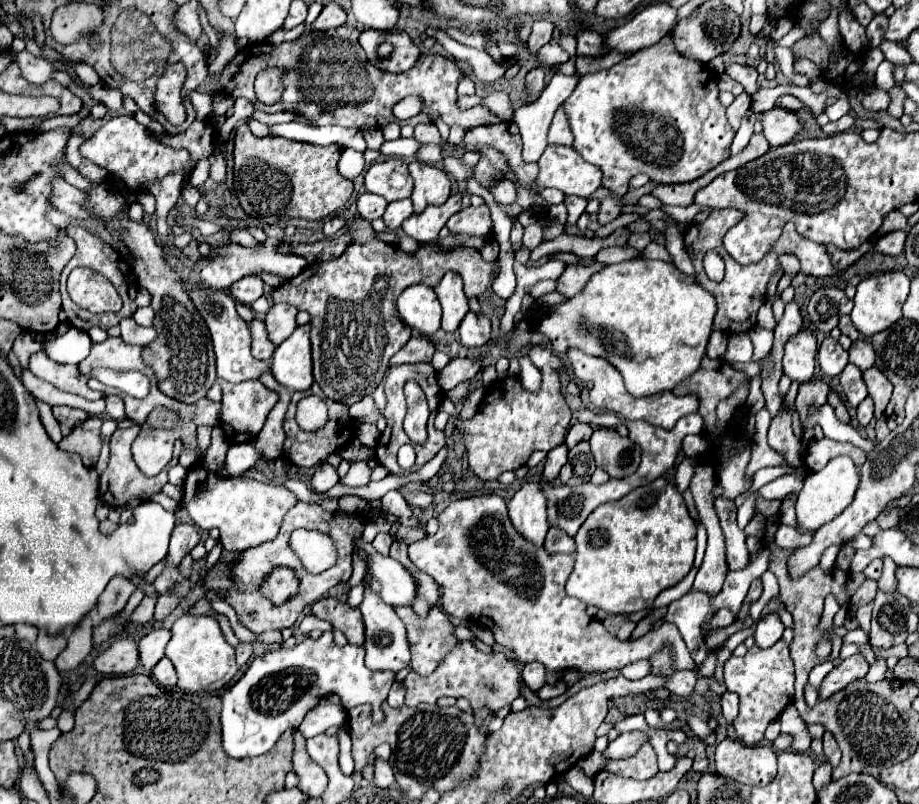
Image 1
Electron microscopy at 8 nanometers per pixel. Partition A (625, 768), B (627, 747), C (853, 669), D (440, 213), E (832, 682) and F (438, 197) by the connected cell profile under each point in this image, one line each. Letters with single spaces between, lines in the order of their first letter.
A
B
C E
D
F

